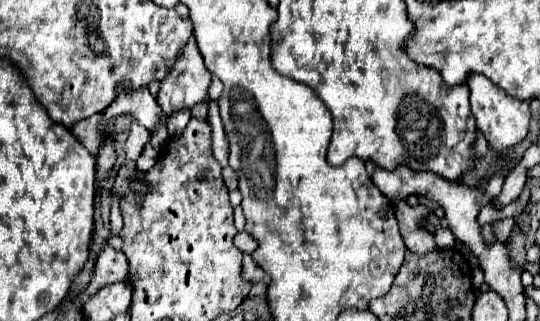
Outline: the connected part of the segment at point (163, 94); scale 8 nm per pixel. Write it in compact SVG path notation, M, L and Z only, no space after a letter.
M191 37L187 41L187 49L183 57L175 63L175 69L161 81L161 89L157 93L157 103L167 117L181 109L191 109L201 101L209 99L211 73L203 65L203 57Z

